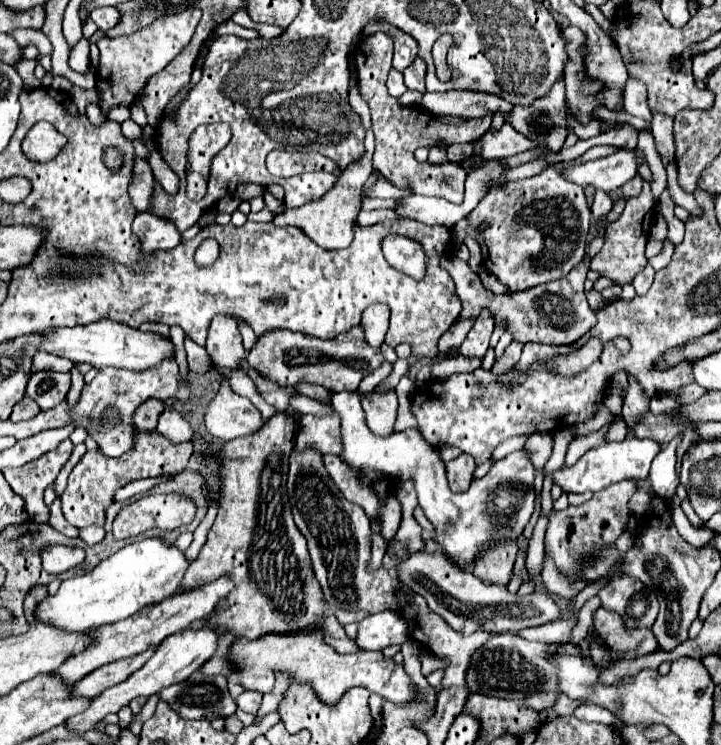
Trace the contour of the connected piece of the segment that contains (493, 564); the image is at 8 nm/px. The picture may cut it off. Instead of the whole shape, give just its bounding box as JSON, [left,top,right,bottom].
[473,542,517,586]

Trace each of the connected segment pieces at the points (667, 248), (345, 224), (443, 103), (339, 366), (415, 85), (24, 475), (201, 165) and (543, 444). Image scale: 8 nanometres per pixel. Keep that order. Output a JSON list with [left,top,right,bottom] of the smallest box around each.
[[649,239,675,271],[273,130,373,250],[421,92,513,118],[247,326,383,392],[403,56,427,92],[3,440,73,522],[187,124,231,200],[523,434,553,470]]

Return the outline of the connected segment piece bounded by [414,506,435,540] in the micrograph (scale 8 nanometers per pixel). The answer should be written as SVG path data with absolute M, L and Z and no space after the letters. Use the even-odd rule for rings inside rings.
M417 506L415 508L414 517L417 518L417 522L421 524L423 530L423 537L425 538L425 540L430 540L430 539L433 540L435 528L425 517L425 514L423 513L423 510L420 508L420 506Z

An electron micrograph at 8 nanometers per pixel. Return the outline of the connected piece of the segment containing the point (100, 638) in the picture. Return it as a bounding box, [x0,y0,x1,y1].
[53,578,231,684]

